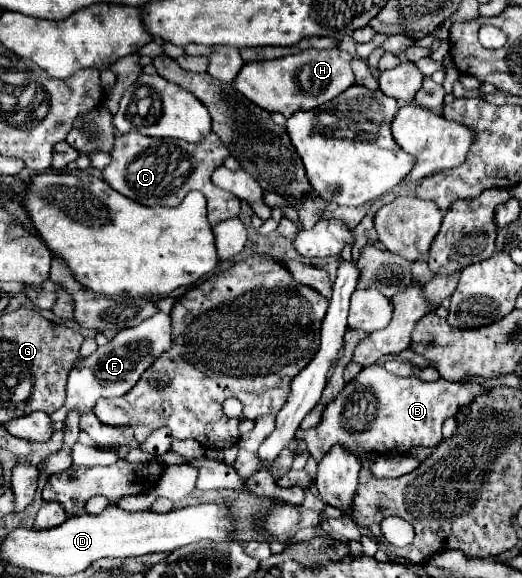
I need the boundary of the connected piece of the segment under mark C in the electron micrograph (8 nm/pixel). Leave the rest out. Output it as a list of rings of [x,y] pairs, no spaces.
[[[130,131],[116,139],[114,151],[110,155],[112,163],[102,171],[104,181],[112,189],[128,199],[134,199],[140,205],[176,207],[188,195],[188,191],[196,189],[208,199],[210,227],[216,227],[220,221],[240,215],[242,201],[236,195],[216,187],[210,179],[212,171],[224,165],[226,157],[230,155],[228,147],[220,143],[220,137],[214,131],[210,131],[208,137],[204,137],[200,143],[188,143],[182,139],[156,139],[140,135],[138,131]]]

